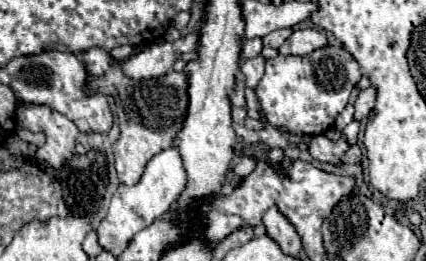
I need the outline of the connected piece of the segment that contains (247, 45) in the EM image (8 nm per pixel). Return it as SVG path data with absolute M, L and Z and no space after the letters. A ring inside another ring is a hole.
M253 38L253 40L247 40L243 42L243 48L241 48L241 60L251 60L255 56L261 54L261 40L259 38Z

